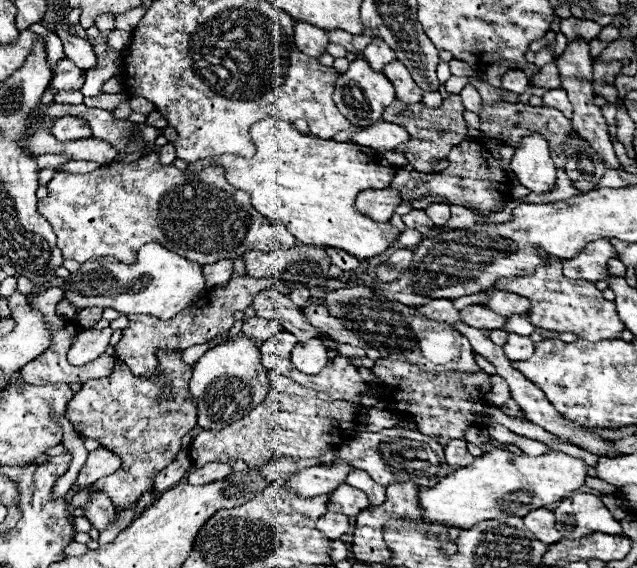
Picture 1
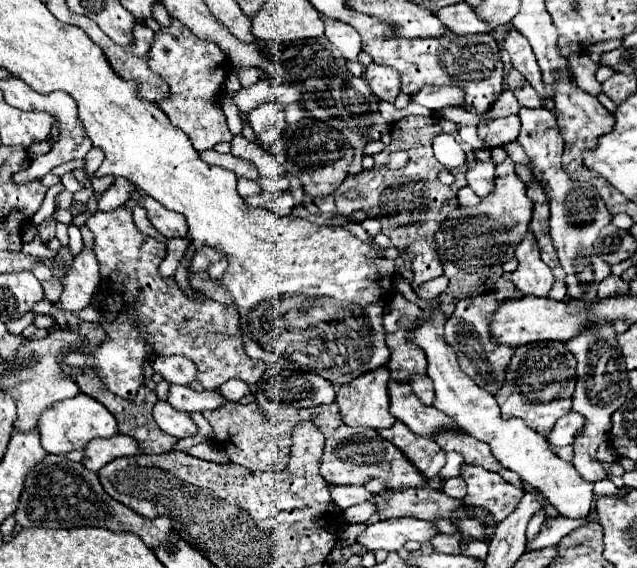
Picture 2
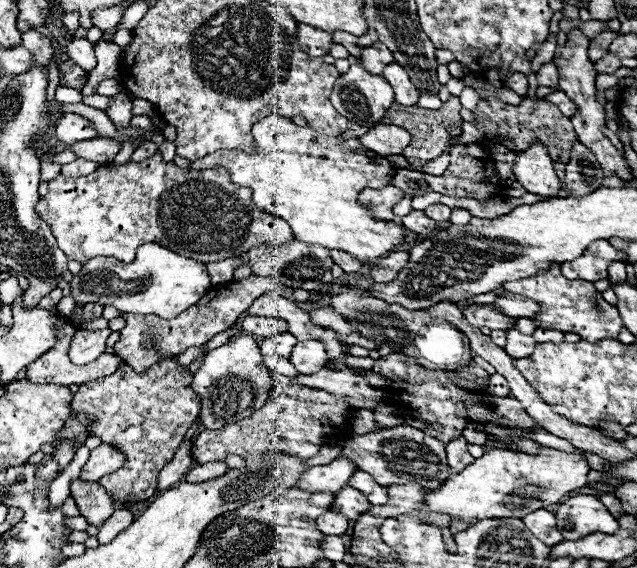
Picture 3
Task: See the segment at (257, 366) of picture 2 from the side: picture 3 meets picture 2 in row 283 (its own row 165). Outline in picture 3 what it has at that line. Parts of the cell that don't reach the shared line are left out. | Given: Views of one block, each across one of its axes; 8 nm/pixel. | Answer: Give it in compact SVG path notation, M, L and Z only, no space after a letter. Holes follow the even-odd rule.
M160 152L142 162L106 164L88 176L58 174L48 182L48 194L40 198L36 212L50 224L58 240L58 248L66 254L66 258L80 264L96 256L114 256L120 262L130 264L136 258L136 248L146 242L156 242L180 256L208 264L242 256L256 246L278 246L294 240L288 222L256 210L250 190L234 186L224 168L178 168L174 162L164 162Z

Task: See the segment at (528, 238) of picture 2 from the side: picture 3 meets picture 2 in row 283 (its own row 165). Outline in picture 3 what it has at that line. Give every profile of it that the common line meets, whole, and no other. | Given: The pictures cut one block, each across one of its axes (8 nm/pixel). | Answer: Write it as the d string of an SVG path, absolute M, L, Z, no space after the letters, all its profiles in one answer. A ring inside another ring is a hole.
M534 140L526 150L516 152L512 170L516 174L516 180L532 194L556 196L560 190L554 162L542 142Z

